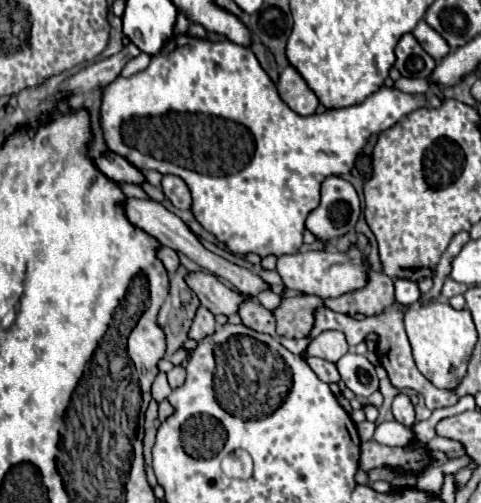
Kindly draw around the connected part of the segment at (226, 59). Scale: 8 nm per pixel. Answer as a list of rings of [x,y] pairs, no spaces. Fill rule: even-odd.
[[[174,36],[172,40],[168,40],[168,44],[164,44],[164,48],[152,56],[148,68],[144,68],[138,74],[132,74],[130,78],[118,76],[114,82],[110,82],[104,92],[102,92],[102,102],[100,102],[100,128],[104,132],[104,142],[106,146],[124,156],[132,166],[136,166],[138,170],[146,172],[146,170],[156,170],[160,174],[176,174],[180,176],[190,192],[192,192],[192,214],[194,218],[202,224],[204,230],[208,230],[210,234],[214,234],[230,252],[234,252],[236,256],[246,256],[250,252],[258,254],[260,258],[264,256],[284,256],[284,254],[296,254],[302,246],[302,234],[304,234],[304,222],[306,216],[318,208],[320,204],[320,184],[328,178],[328,176],[338,176],[338,174],[348,174],[354,166],[356,156],[360,154],[360,150],[364,148],[364,144],[368,142],[368,138],[372,134],[378,134],[382,130],[388,130],[392,124],[396,124],[402,116],[424,108],[426,106],[426,98],[422,94],[406,94],[394,88],[380,88],[378,92],[374,92],[372,96],[368,96],[364,102],[356,104],[356,106],[348,106],[348,108],[332,108],[326,110],[322,114],[312,114],[312,116],[300,116],[296,112],[292,112],[292,108],[288,108],[288,104],[280,98],[276,84],[268,78],[268,74],[260,68],[260,62],[256,60],[254,52],[246,46],[234,44],[230,40],[224,42],[210,42],[210,40],[200,40],[194,36]]]

